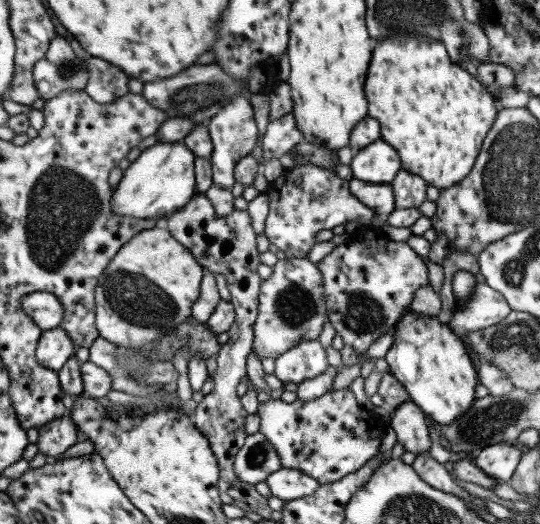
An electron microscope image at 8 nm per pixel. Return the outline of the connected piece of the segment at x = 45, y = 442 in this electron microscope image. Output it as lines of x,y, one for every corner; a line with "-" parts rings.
70,415
62,416
38,428
37,446
42,453
56,459
81,438

